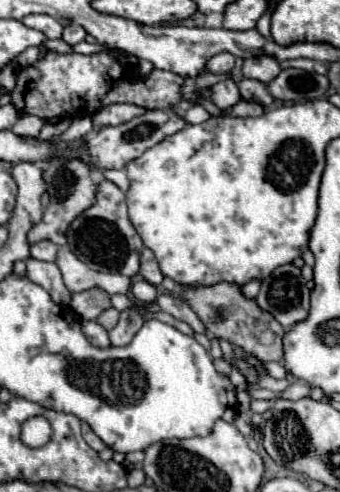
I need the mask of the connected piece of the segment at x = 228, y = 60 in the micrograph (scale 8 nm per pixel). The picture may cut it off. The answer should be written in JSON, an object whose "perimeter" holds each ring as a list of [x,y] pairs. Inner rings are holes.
{"perimeter":[[[218,53],[214,55],[208,65],[206,65],[206,71],[208,73],[224,73],[224,71],[232,71],[236,63],[236,57],[232,53]]]}

